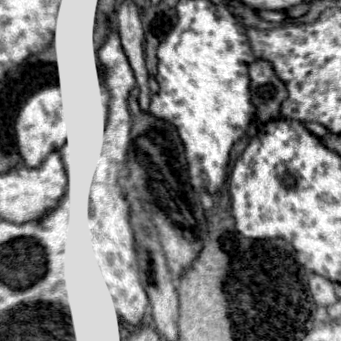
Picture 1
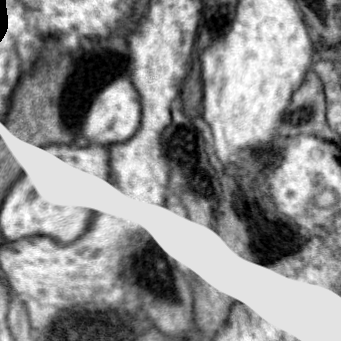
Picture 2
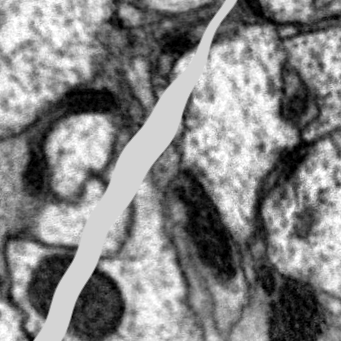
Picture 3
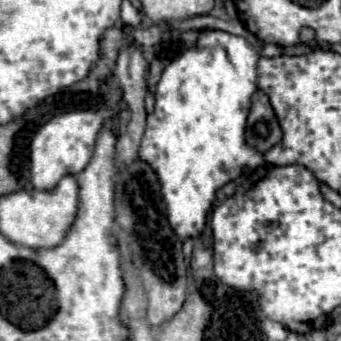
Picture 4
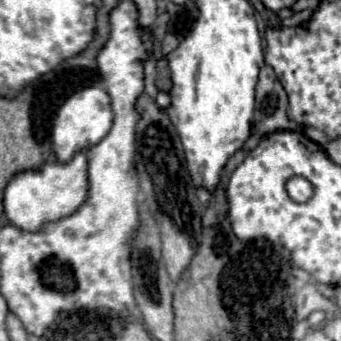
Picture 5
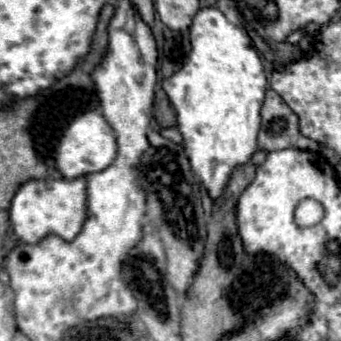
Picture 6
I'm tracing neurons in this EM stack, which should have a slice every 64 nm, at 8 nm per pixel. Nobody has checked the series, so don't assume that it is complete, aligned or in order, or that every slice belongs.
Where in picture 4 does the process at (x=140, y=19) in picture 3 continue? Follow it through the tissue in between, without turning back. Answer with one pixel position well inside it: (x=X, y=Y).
(x=129, y=15)

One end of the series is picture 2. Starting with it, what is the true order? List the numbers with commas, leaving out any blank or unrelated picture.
2, 6, 5, 1, 4, 3

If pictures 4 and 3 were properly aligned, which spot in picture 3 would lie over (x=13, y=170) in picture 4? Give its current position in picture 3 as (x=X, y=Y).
(x=33, y=178)

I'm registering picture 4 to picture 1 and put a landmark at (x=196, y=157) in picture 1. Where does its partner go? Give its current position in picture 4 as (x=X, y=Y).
(x=176, y=194)

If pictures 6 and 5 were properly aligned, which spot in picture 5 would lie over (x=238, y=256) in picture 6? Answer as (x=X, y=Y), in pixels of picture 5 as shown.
(x=230, y=231)

